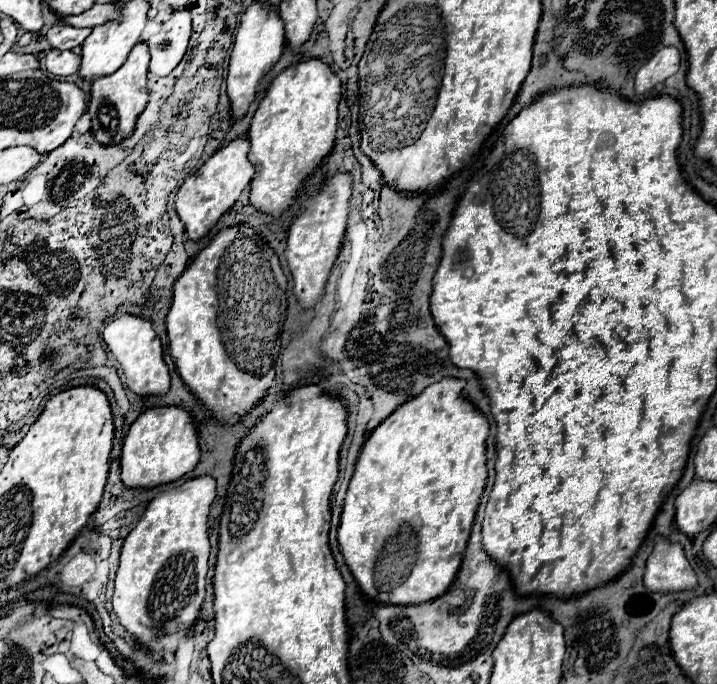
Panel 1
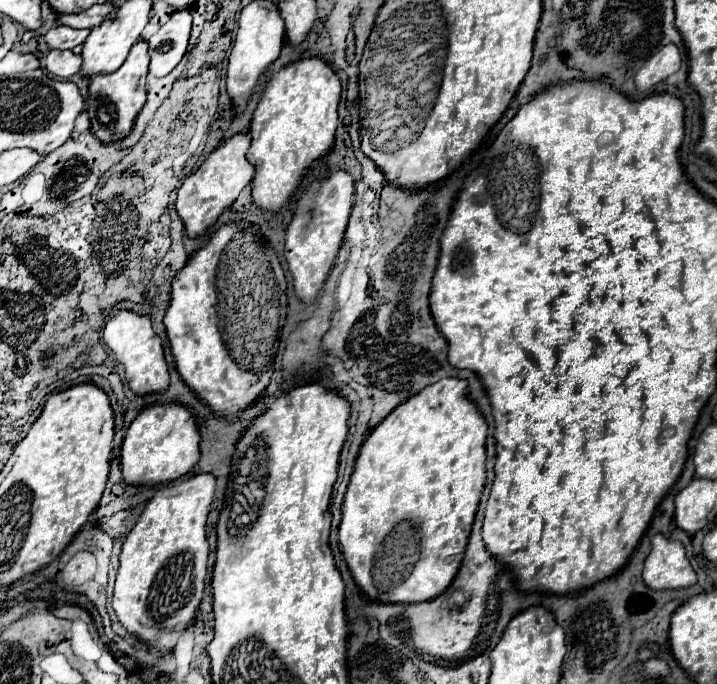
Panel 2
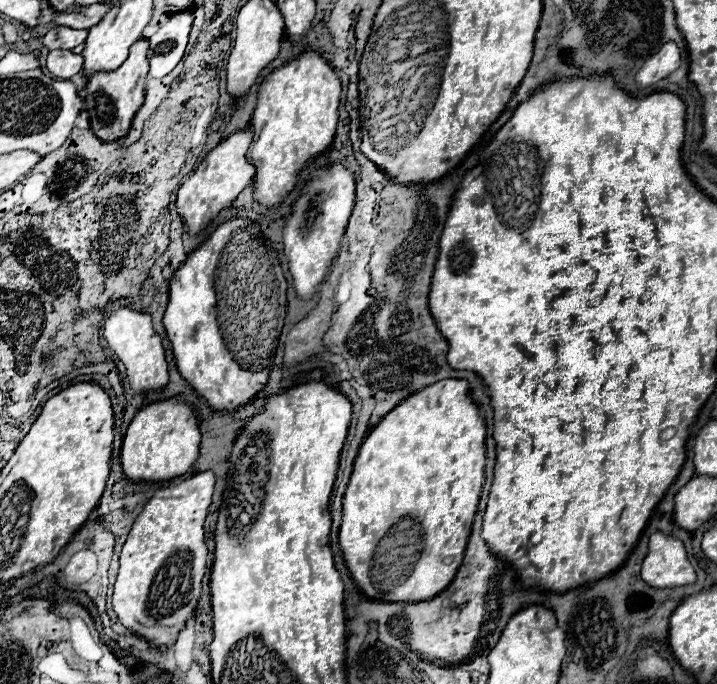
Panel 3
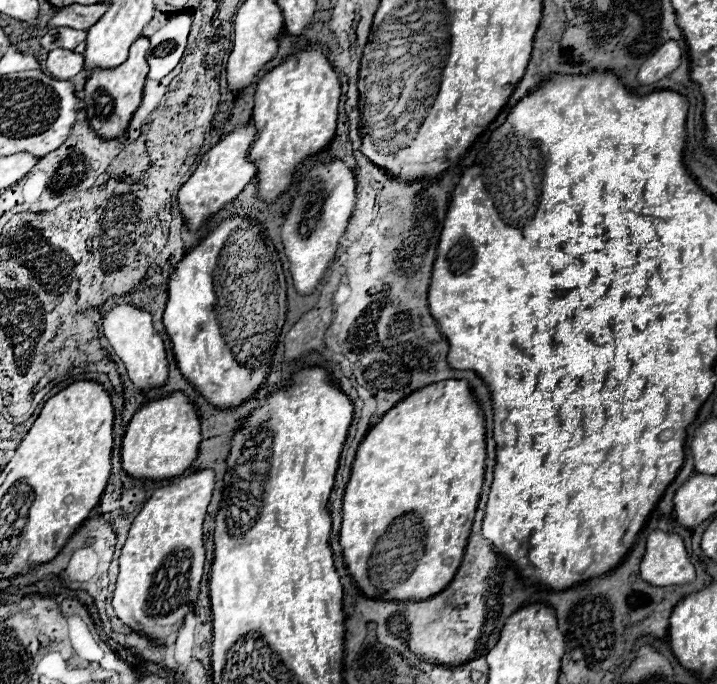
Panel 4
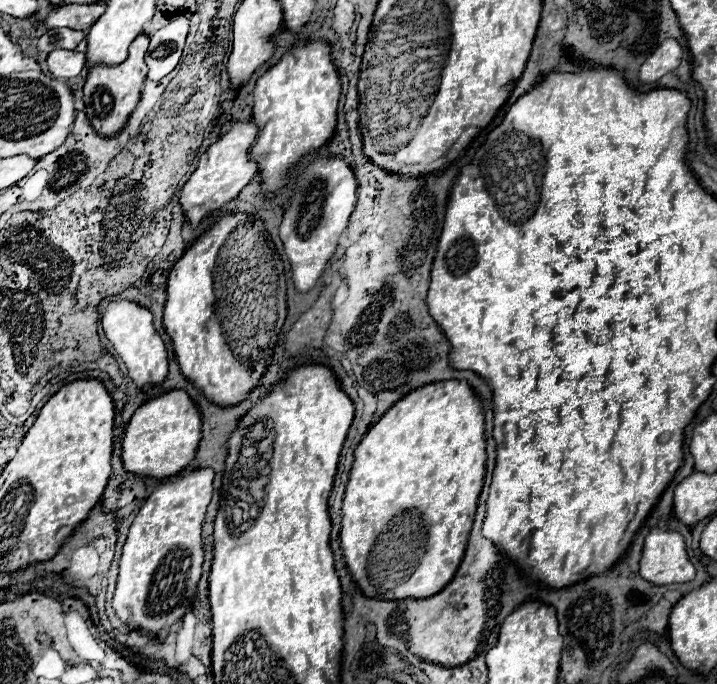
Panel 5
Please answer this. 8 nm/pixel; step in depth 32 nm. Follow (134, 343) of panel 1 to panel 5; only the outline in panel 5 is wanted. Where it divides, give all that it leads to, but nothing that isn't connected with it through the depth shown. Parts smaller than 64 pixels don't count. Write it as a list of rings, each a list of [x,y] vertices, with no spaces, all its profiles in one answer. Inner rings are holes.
[[[118,300],[110,302],[102,312],[102,328],[106,338],[112,342],[118,356],[124,360],[130,378],[138,386],[146,384],[160,384],[168,374],[168,358],[166,346],[160,334],[152,326],[152,314],[148,308],[132,302],[132,300]]]

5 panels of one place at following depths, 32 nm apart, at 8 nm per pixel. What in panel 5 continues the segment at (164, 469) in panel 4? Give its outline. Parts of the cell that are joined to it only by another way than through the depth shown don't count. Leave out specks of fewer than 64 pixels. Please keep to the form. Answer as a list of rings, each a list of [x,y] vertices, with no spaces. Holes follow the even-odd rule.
[[[170,390],[158,398],[144,402],[126,424],[122,440],[122,462],[132,474],[164,478],[184,470],[200,444],[202,418],[186,390]]]

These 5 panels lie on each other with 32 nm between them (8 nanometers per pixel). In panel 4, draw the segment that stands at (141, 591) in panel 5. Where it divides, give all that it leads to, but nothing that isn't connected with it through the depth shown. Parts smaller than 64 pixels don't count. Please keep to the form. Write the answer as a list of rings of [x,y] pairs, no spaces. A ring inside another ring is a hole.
[[[200,470],[190,474],[188,478],[182,478],[178,484],[168,484],[158,490],[146,500],[140,514],[134,518],[132,528],[128,532],[128,540],[120,554],[120,574],[112,598],[112,608],[116,610],[116,616],[132,630],[144,632],[150,638],[160,640],[164,632],[170,626],[184,620],[186,612],[194,608],[194,602],[198,598],[198,586],[200,578],[204,574],[204,542],[202,542],[202,524],[206,516],[206,508],[210,504],[214,490],[214,472]]]

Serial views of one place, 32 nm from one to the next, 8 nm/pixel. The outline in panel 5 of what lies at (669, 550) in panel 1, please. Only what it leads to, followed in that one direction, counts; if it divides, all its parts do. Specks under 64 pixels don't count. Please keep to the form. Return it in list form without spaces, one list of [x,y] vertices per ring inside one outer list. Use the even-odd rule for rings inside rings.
[[[652,528],[644,540],[640,576],[658,586],[694,580],[694,566],[688,560],[684,536],[674,530]]]

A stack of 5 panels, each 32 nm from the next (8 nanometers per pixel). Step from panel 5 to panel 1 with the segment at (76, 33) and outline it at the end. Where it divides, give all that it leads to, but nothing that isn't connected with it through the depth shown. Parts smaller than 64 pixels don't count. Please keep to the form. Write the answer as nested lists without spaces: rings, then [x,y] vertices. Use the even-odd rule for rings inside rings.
[[[54,26],[48,30],[46,40],[56,50],[72,50],[74,46],[80,46],[86,36],[92,32],[92,28],[72,28],[72,26]]]

